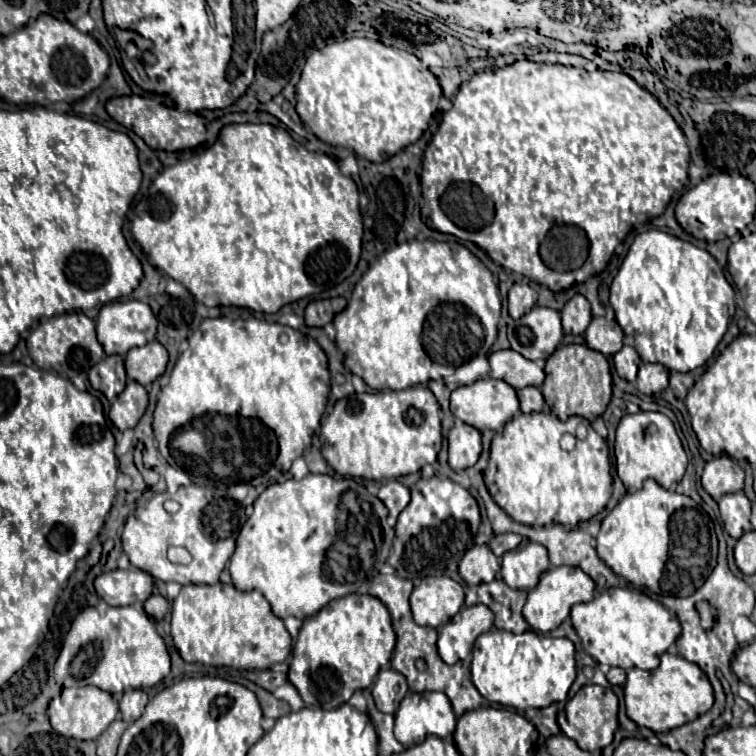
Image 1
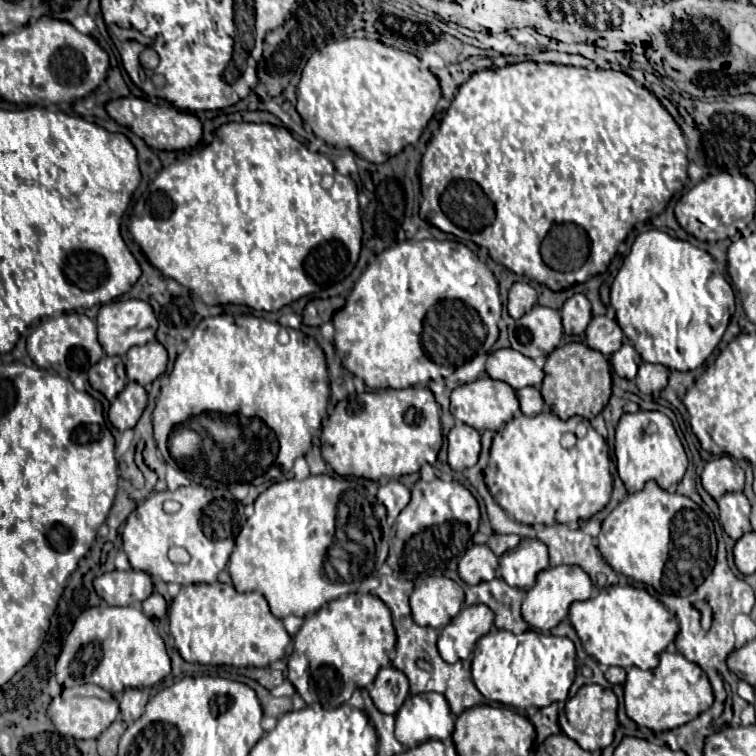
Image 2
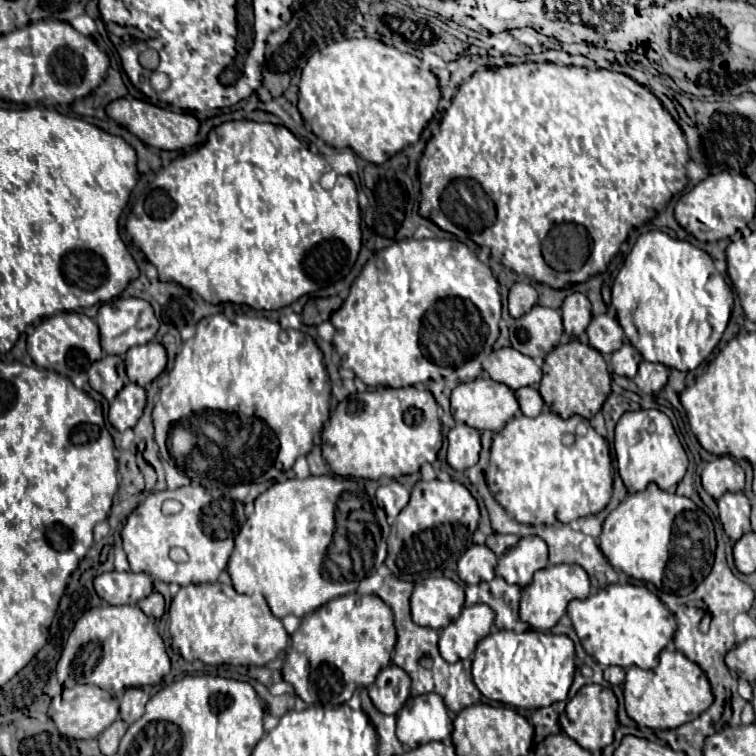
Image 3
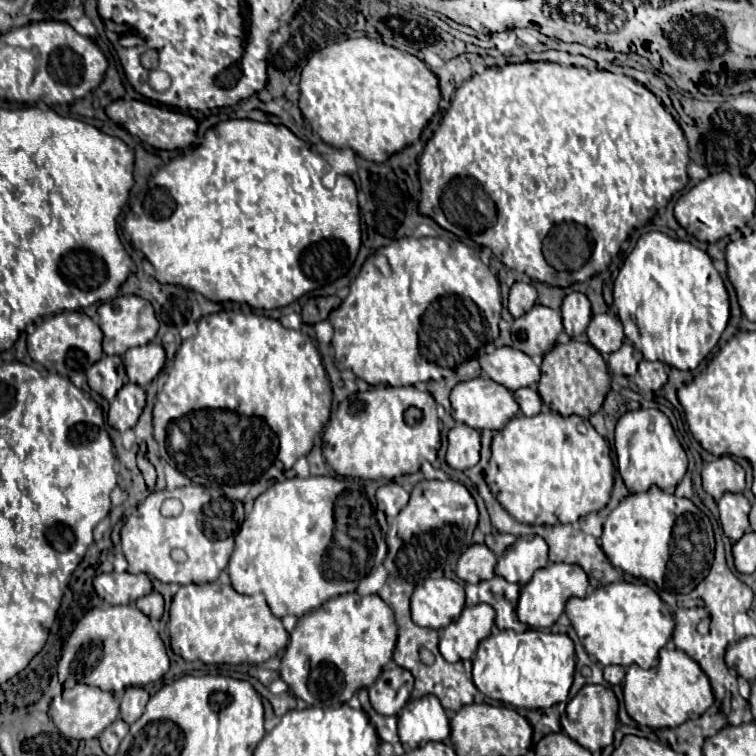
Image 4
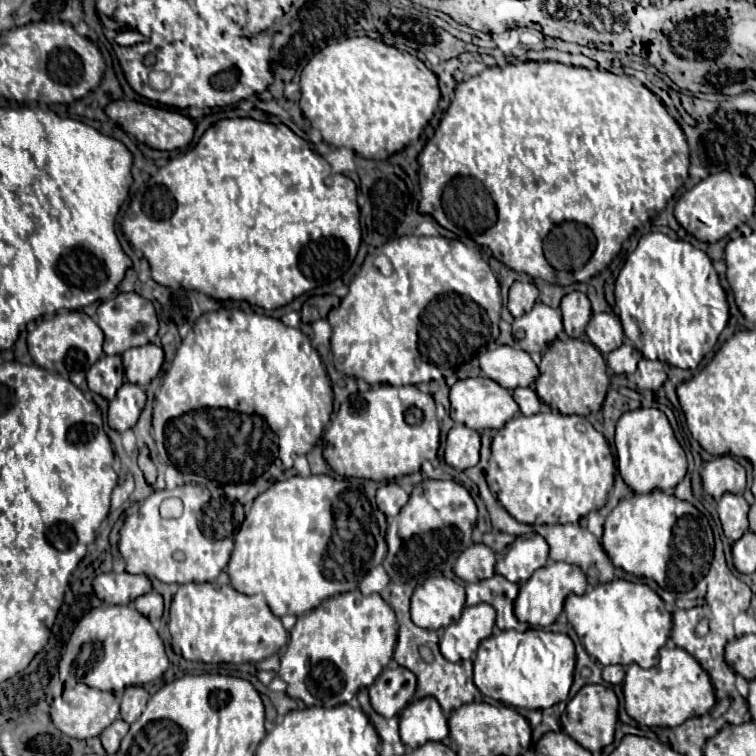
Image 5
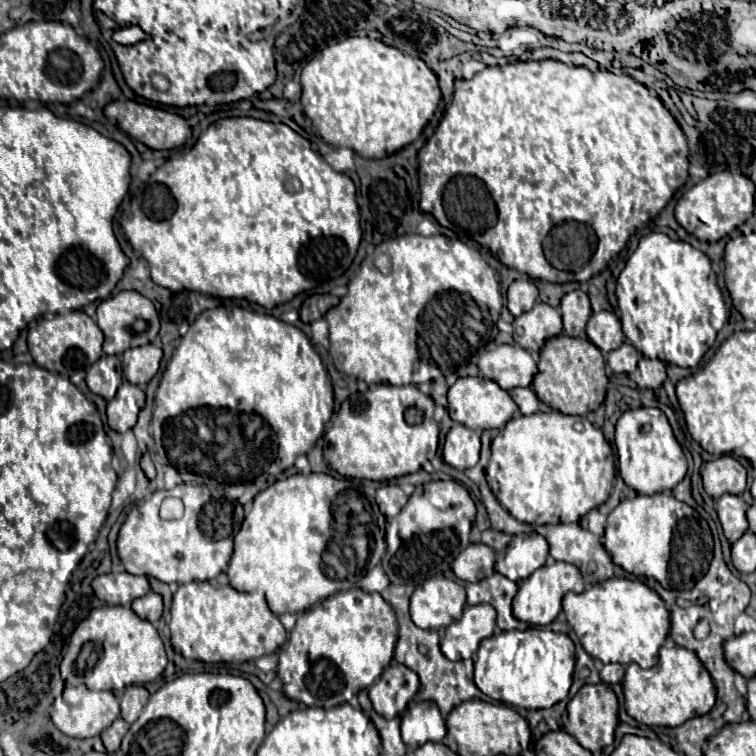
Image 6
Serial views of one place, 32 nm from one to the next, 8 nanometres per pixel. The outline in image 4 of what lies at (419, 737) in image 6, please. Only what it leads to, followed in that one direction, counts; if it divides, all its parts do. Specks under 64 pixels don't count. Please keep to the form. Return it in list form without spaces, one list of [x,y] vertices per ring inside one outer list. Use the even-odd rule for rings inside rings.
[[[436,696],[410,700],[398,714],[398,736],[406,748],[418,748],[450,736],[450,720]]]

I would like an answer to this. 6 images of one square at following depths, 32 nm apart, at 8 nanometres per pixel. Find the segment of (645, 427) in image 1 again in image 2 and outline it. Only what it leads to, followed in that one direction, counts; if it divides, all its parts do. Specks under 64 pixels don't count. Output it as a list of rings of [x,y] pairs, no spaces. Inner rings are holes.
[[[656,410],[624,414],[615,429],[614,452],[618,474],[630,494],[642,490],[648,480],[654,480],[664,490],[674,490],[688,466],[688,456],[672,426],[672,420]]]

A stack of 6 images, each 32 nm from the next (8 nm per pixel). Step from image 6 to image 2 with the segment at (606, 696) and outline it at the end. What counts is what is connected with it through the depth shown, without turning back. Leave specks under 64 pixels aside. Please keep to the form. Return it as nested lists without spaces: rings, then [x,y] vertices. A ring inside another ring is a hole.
[[[586,684],[576,692],[574,698],[566,701],[558,721],[562,732],[578,742],[584,750],[598,752],[612,744],[614,730],[619,726],[616,710],[618,710],[618,699],[610,688],[602,688],[598,684]]]

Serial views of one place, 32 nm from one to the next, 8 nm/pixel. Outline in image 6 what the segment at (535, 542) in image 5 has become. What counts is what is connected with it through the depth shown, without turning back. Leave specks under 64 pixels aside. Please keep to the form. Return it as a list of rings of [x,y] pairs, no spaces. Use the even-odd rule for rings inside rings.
[[[516,534],[504,552],[498,554],[496,572],[520,582],[546,564],[548,542],[540,534]]]

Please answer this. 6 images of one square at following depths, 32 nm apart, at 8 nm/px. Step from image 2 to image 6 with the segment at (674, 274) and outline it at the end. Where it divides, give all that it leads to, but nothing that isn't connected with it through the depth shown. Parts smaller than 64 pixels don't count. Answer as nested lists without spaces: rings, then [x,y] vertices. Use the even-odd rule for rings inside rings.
[[[652,232],[640,238],[638,248],[628,258],[616,282],[616,296],[624,334],[632,346],[648,358],[658,358],[682,368],[696,368],[704,352],[714,344],[718,330],[726,322],[726,306],[722,292],[716,284],[710,260],[704,252],[692,248],[688,242],[670,240],[666,234]]]

